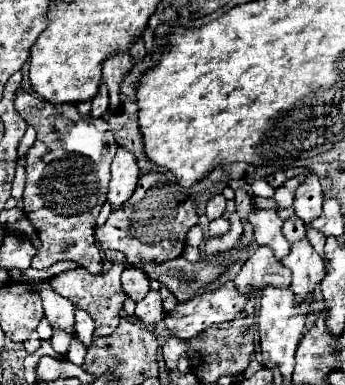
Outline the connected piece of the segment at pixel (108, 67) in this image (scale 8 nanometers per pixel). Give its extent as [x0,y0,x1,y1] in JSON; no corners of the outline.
[103,52,133,110]

